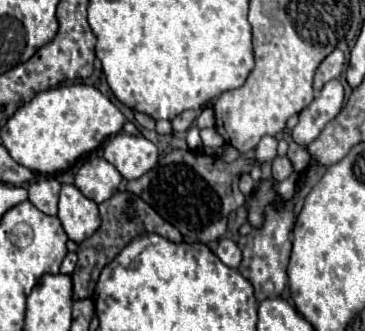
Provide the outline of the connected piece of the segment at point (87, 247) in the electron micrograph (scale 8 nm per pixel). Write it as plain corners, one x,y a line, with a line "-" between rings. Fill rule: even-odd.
117,192
113,194
109,200
99,204
101,210
101,226
99,230
83,240
77,248
77,266
73,270
73,300
83,300
83,298
93,298
95,294
95,284
99,278
99,272
103,270
103,266
107,266
123,246
127,246
133,238
141,236
141,234
149,234
149,232
157,232
163,238
171,240
171,242
181,242
183,236
179,234
179,230
175,230
175,226
171,226
167,220
163,220
147,202
143,202
139,196
131,194
131,192

